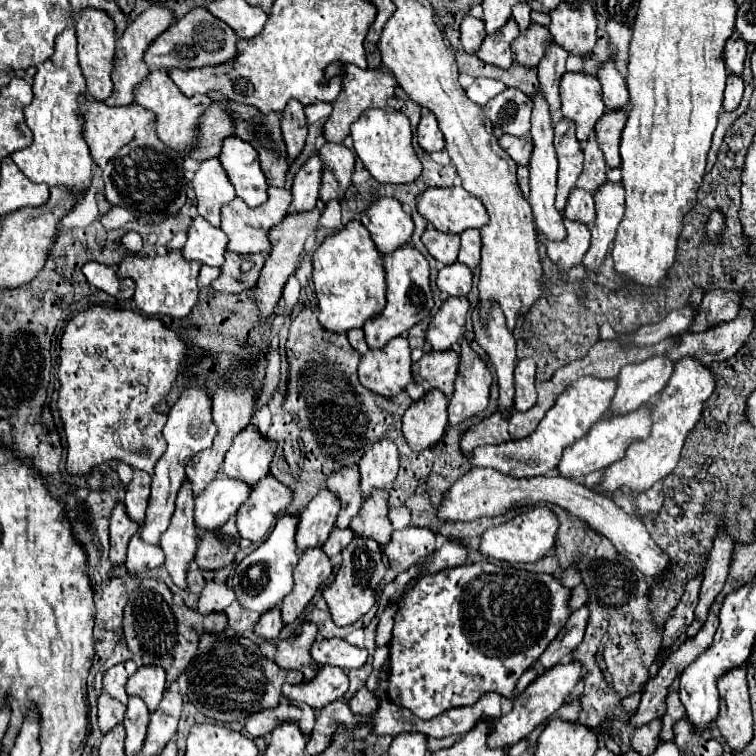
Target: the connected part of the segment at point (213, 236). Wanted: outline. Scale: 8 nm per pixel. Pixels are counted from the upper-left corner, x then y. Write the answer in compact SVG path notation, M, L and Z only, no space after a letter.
M201 215L193 217L187 229L187 241L181 249L187 261L199 261L209 267L223 265L223 253L227 247L227 237L219 227L213 227Z

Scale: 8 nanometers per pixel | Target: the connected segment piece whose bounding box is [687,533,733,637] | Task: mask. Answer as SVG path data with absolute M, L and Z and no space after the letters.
M719 533L713 543L713 549L709 553L709 561L705 565L705 571L703 571L699 603L695 607L695 621L687 627L687 637L695 637L697 631L703 627L711 603L715 601L717 593L723 589L723 585L727 581L731 555L733 555L733 541L729 539L729 535Z

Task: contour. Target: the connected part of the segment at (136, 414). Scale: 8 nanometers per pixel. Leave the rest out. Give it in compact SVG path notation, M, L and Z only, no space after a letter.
M91 307L87 311L81 311L77 313L65 327L65 333L61 337L61 355L59 355L59 381L61 381L61 389L59 389L59 401L57 401L57 407L59 407L59 413L61 413L61 419L63 419L63 429L65 429L65 437L67 437L67 471L71 475L85 475L89 473L95 465L103 463L103 461L111 461L111 459L119 459L119 461L125 461L129 463L131 467L135 469L141 469L141 471L147 471L149 475L153 473L153 467L157 463L157 459L163 455L163 447L165 447L165 439L161 435L161 429L163 429L163 423L159 421L161 417L155 413L155 405L169 393L173 381L177 379L183 363L187 359L187 349L183 345L183 341L177 337L175 331L167 329L159 319L155 317L145 317L141 313L135 313L135 311L121 311L121 309L111 309L111 307Z

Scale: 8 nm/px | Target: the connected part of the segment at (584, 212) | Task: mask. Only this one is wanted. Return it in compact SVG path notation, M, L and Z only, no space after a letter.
M573 189L567 201L567 207L565 207L565 217L591 225L595 221L593 195L583 189Z

